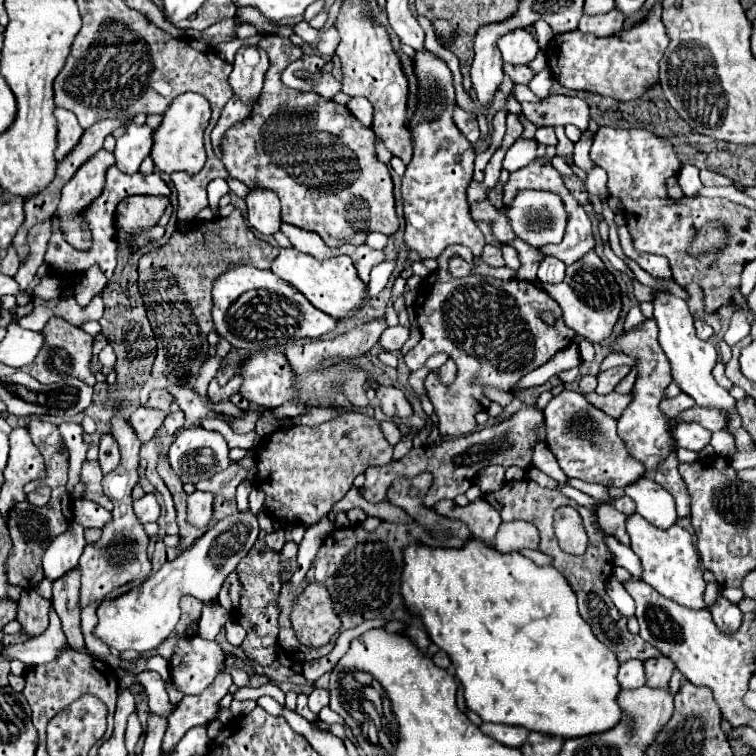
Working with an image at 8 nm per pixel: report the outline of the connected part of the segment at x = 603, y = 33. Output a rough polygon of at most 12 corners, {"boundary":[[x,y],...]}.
{"boundary":[[614,8],[602,16],[582,16],[578,30],[608,38],[622,30]]}

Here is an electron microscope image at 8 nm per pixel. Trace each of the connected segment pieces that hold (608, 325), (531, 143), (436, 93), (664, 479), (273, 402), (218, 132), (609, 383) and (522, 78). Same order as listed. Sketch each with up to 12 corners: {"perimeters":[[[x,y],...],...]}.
{"perimeters":[[[594,250],[544,284],[568,328],[604,342],[620,288]],[[520,136],[504,156],[514,172],[536,158],[536,140]],[[414,56],[414,156],[402,176],[404,242],[420,258],[474,252],[470,274],[480,260],[466,186],[476,152],[452,120],[452,74]],[[670,454],[658,472],[662,484],[676,500],[678,516],[690,514],[690,496],[678,474],[676,454]],[[260,352],[240,370],[218,370],[224,386],[244,376],[240,394],[266,408],[294,398],[294,374],[280,352]],[[236,96],[224,106],[212,130],[212,148],[222,158],[222,136],[250,116]],[[630,366],[598,374],[596,394],[610,394],[630,372]],[[504,64],[504,72],[516,84],[528,84],[534,72],[528,66]]]}

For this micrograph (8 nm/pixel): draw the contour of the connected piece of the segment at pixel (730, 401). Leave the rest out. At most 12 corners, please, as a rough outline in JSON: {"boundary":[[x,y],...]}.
{"boundary":[[654,290],[660,346],[674,382],[702,408],[742,426],[736,400],[712,376],[714,344],[696,338],[688,304]]}

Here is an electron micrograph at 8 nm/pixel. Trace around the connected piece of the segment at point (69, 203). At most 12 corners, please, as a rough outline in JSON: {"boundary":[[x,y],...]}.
{"boundary":[[102,148],[62,188],[66,240],[90,248],[80,214],[104,188],[114,154]]}

